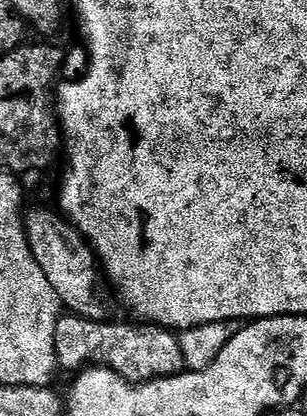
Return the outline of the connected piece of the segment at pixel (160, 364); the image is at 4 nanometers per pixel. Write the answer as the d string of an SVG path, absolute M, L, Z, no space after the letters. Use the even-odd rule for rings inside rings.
M67 312L55 322L53 353L58 369L78 371L84 364L98 364L117 372L126 382L152 382L155 378L171 378L184 373L182 352L176 335L158 326L143 324L126 326L123 322L79 318ZM82 362L87 362L83 363ZM80 365L80 366L79 366ZM79 366L79 367L78 367Z

